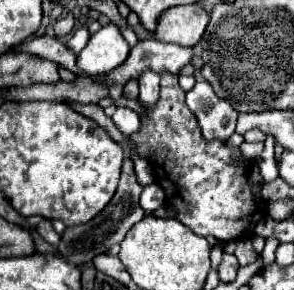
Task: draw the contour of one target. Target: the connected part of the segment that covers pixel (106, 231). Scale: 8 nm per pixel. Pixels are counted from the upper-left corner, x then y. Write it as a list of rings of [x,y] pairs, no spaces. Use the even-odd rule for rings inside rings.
[[[122,143],[122,149],[124,149],[124,165],[122,165],[122,177],[120,177],[120,185],[118,185],[118,191],[116,195],[112,197],[112,201],[102,209],[102,213],[98,213],[92,221],[88,223],[82,223],[82,225],[76,225],[76,227],[66,227],[64,233],[60,235],[60,243],[56,245],[58,253],[72,265],[86,265],[90,263],[96,255],[100,253],[106,253],[114,243],[120,243],[128,229],[138,223],[146,213],[142,211],[140,203],[138,203],[138,197],[142,193],[142,185],[138,185],[136,181],[136,175],[134,175],[134,163],[130,159],[130,153],[132,149]]]

